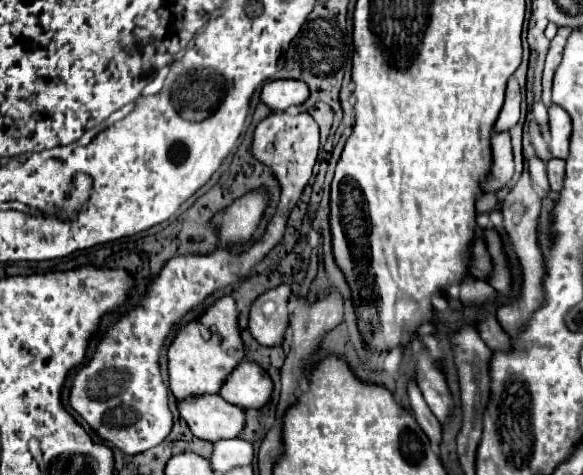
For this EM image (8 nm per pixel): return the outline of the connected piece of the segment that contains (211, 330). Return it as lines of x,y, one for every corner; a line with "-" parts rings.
222,296
202,314
182,326
172,338
166,358
168,358
168,386
176,400
200,394
218,394
226,376
244,360
244,346
238,332
238,312
232,296

